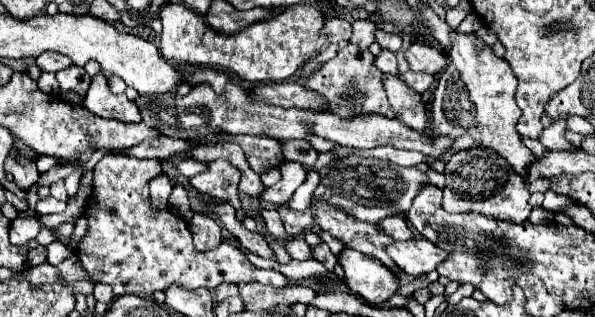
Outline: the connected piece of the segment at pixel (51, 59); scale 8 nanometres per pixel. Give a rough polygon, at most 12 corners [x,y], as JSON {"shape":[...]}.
{"shape":[[41,53],[41,71],[57,73],[71,65],[61,53]]}

